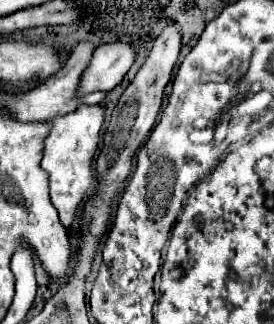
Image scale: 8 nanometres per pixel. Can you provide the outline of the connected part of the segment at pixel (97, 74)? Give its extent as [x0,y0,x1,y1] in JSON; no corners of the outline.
[78,42,136,94]

